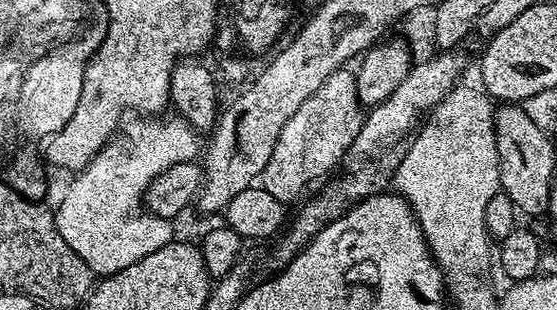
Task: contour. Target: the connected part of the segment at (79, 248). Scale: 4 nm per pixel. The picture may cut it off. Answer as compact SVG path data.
M136 116L133 122L125 121L122 129L90 160L90 164L75 175L68 186L60 207L55 207L56 227L62 232L62 240L74 248L74 252L92 269L93 275L107 276L138 264L142 256L158 252L167 242L173 241L173 223L166 218L159 218L142 209L144 194L152 179L157 178L166 168L179 162L193 161L201 153L201 135L188 125L188 121L179 116Z

